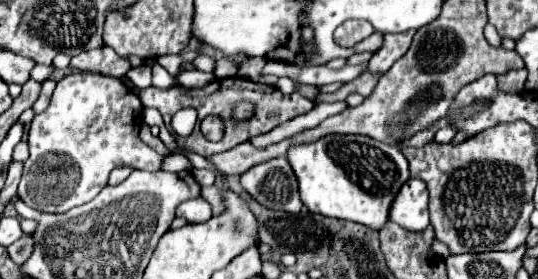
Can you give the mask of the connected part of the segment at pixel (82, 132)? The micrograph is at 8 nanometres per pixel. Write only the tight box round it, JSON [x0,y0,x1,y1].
[20,72,164,214]

